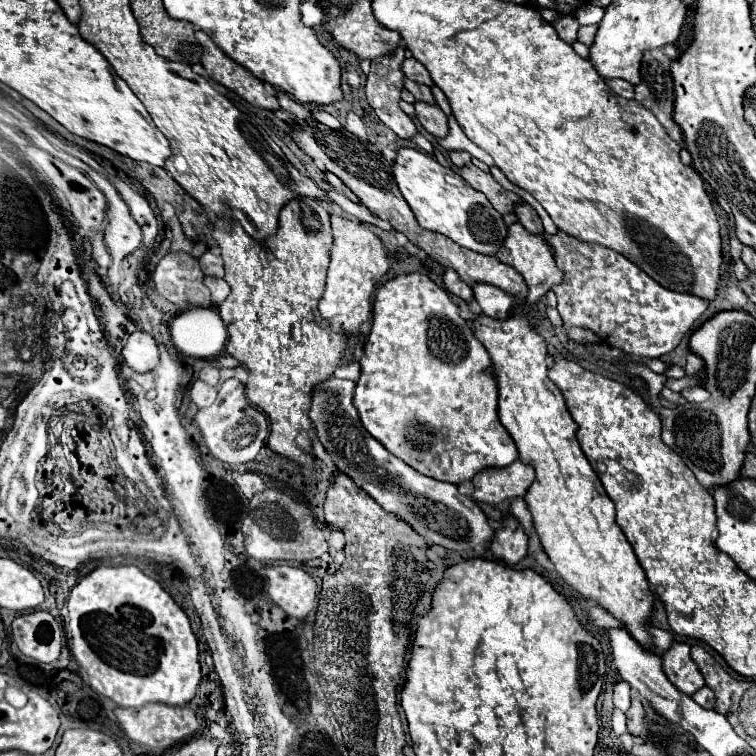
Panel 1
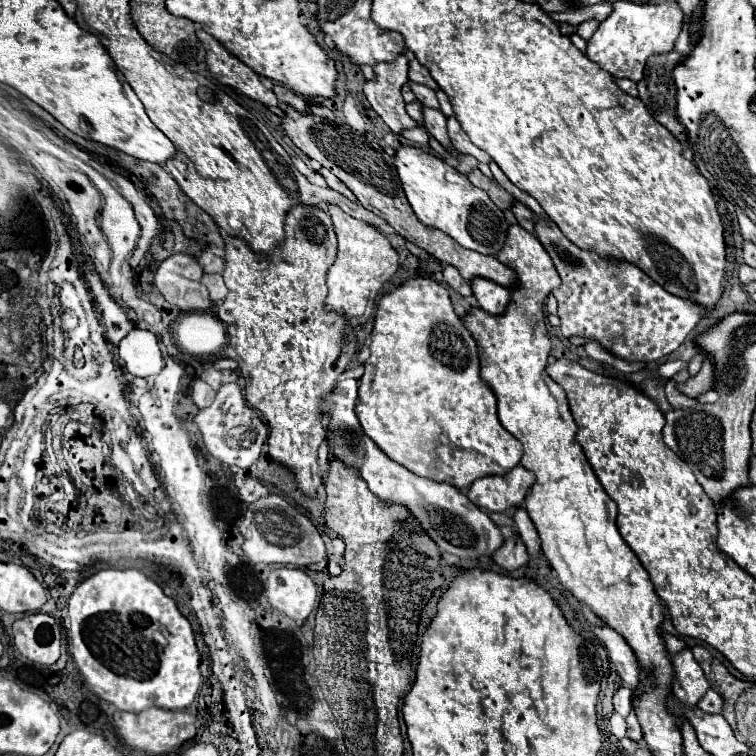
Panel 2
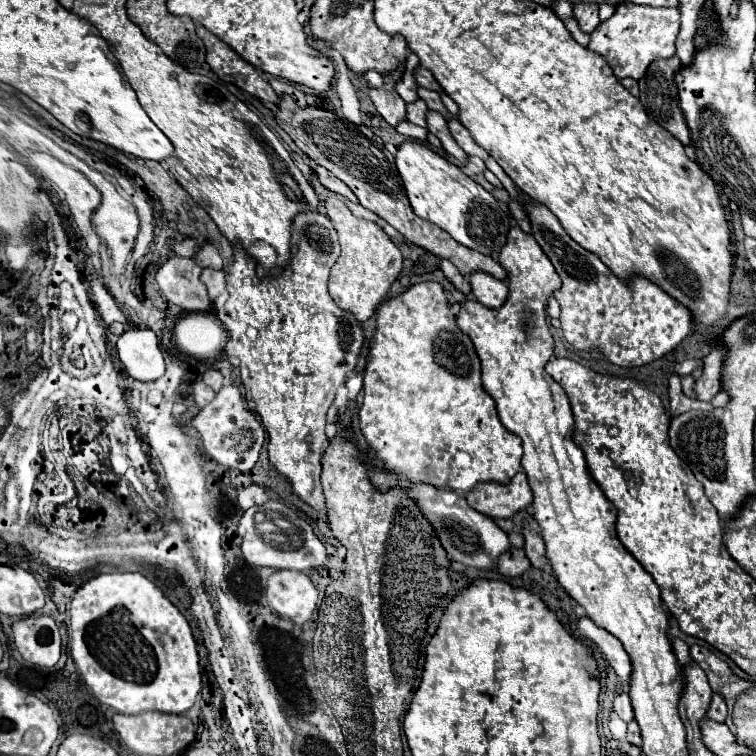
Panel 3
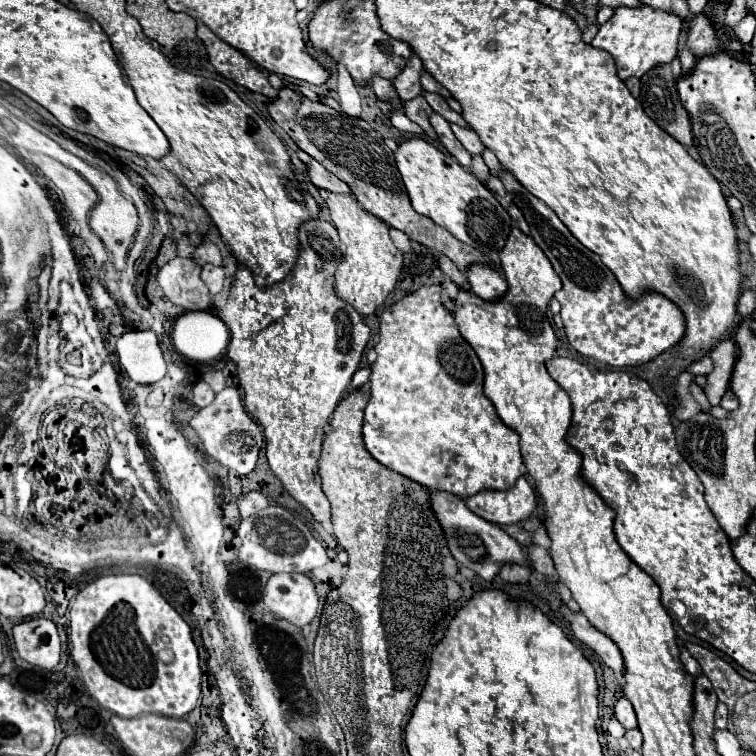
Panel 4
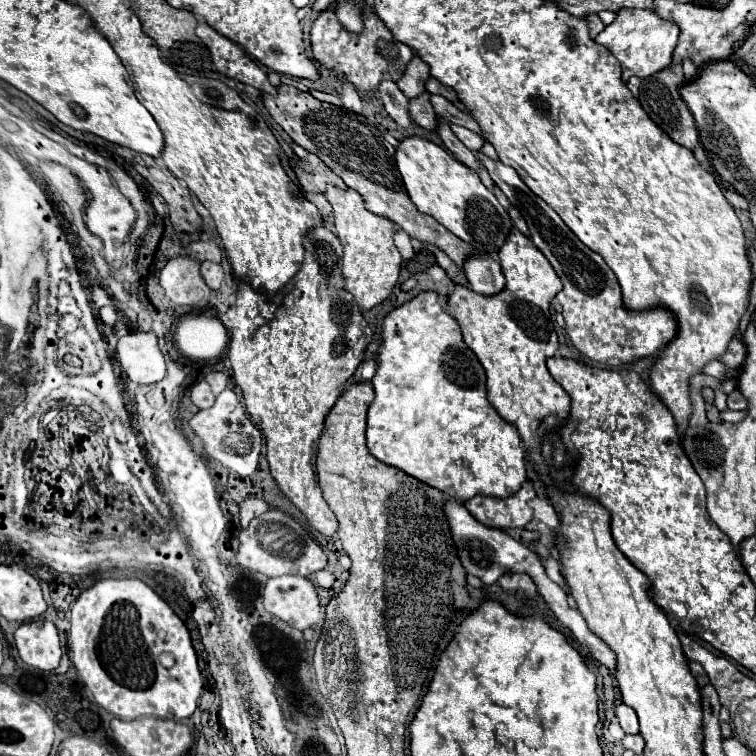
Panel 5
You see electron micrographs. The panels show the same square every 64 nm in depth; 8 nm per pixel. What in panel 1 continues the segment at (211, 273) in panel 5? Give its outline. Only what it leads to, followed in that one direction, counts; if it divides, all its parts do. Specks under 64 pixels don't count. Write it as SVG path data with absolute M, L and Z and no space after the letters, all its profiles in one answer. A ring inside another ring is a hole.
M206 276L206 278L204 278L204 284L210 288L210 292L212 292L212 302L214 302L214 304L220 304L220 302L230 294L230 286L228 286L226 280L222 280L222 278Z

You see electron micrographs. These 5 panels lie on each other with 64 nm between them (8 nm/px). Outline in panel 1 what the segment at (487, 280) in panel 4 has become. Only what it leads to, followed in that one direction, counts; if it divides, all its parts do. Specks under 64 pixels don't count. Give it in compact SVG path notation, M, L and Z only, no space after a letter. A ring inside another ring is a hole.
M482 282L476 284L472 290L474 290L476 302L480 304L480 308L486 316L492 316L492 318L510 316L512 308L514 308L514 298L508 292L496 288L492 284L482 284Z

